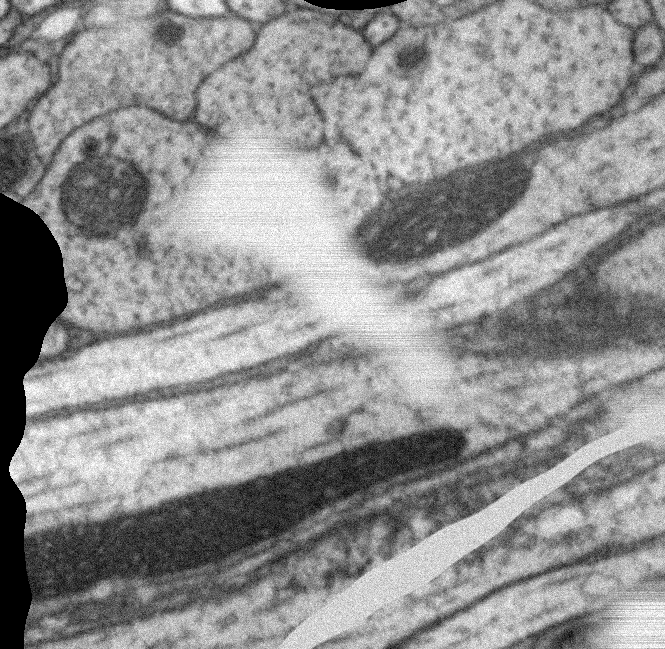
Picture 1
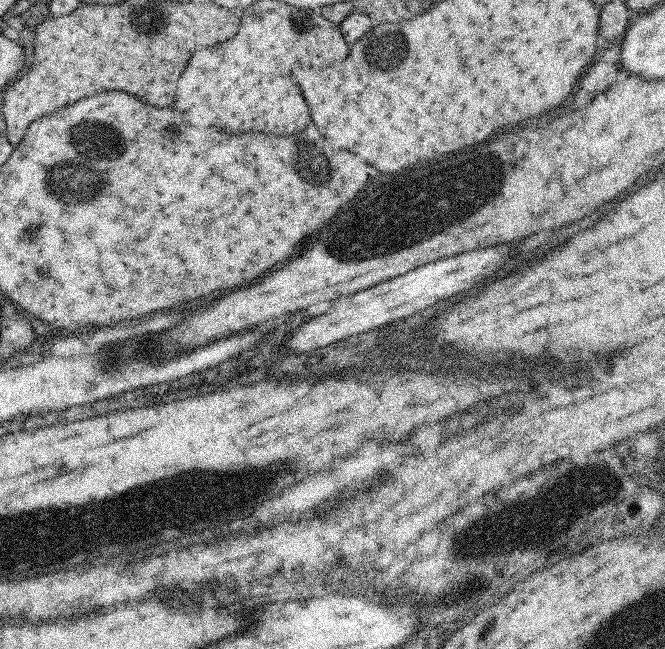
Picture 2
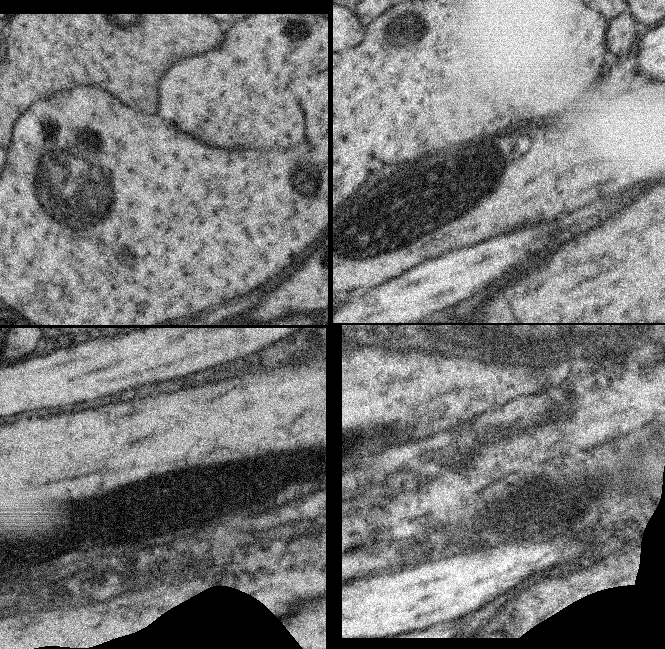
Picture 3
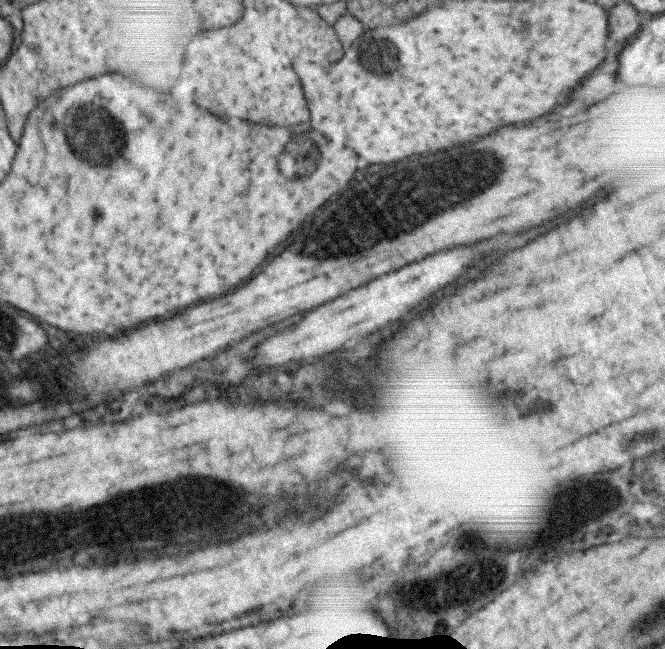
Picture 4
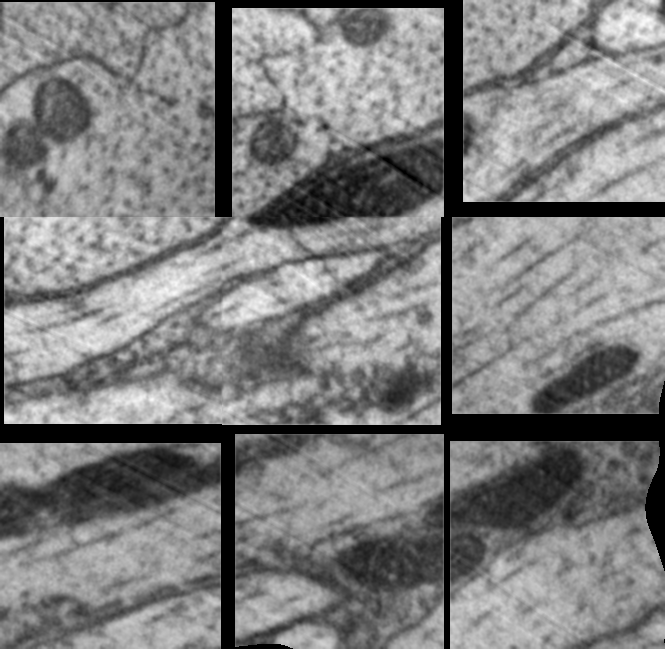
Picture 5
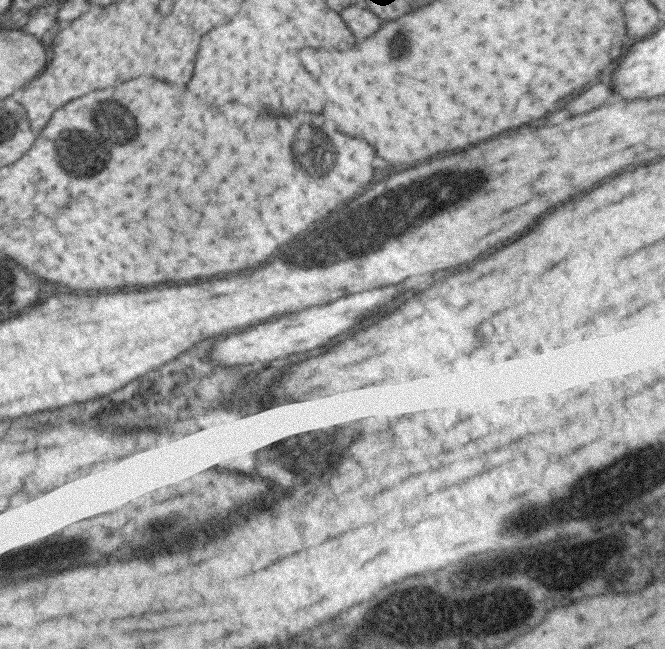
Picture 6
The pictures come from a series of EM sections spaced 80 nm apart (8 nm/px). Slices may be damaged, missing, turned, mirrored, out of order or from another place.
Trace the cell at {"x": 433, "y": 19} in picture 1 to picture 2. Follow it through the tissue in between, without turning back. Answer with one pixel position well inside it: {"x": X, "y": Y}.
{"x": 381, "y": 3}

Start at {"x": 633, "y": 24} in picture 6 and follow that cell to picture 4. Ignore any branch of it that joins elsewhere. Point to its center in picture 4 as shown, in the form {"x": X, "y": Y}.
{"x": 623, "y": 19}

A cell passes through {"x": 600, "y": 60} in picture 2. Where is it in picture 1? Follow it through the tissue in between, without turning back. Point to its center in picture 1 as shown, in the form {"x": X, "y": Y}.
{"x": 661, "y": 78}

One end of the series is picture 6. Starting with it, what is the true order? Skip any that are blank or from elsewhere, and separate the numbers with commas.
6, 5, 4, 2, 3, 1

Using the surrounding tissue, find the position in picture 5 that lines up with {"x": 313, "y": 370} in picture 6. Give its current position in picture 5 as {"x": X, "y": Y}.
{"x": 264, "y": 347}

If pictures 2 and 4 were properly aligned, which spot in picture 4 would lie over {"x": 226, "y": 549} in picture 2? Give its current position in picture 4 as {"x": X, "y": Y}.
{"x": 219, "y": 571}

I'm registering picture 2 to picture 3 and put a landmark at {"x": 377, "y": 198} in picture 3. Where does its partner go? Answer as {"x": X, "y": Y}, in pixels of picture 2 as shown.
{"x": 382, "y": 204}

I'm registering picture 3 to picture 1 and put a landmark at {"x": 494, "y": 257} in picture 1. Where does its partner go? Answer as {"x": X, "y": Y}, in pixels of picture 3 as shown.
{"x": 468, "y": 251}

